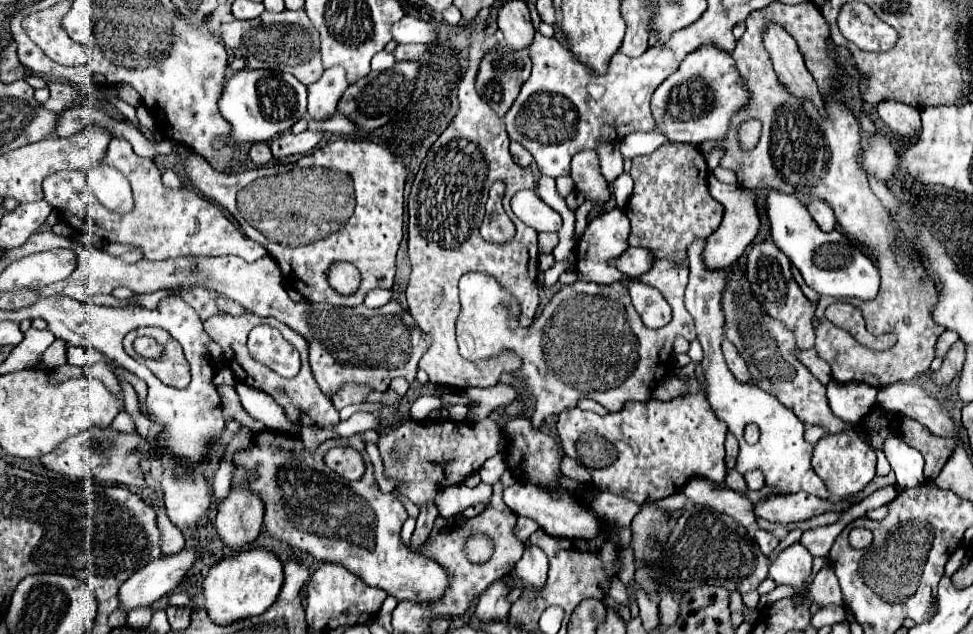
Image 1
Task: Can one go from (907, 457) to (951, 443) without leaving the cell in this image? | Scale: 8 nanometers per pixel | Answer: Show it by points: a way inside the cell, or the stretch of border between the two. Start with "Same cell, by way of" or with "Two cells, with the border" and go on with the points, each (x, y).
Two cells, with the border (900, 435), (900, 437), (902, 437), (902, 439), (909, 446), (916, 448), (923, 455), (924, 477), (926, 478), (926, 481)

